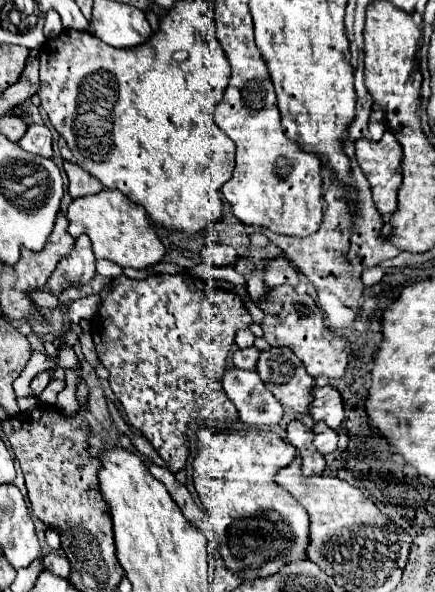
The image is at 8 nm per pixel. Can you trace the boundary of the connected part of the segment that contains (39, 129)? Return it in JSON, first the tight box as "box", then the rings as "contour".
{"box":[19,125,53,157],"contour":[[[29,125],[27,133],[19,139],[19,145],[35,155],[41,157],[53,157],[53,149],[51,149],[51,131],[45,125]]]}

